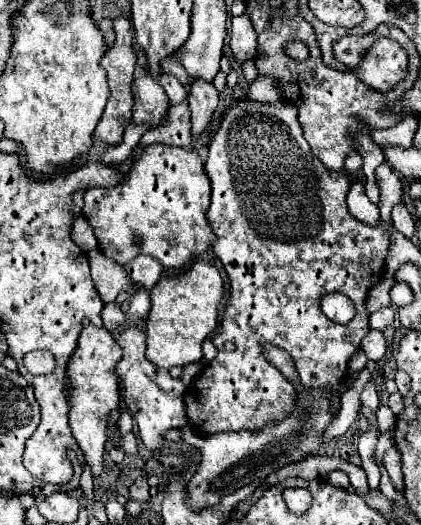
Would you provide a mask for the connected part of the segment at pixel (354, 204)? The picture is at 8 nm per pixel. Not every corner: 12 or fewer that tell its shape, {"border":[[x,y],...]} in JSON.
{"border":[[354,181],[346,203],[368,225],[380,221],[378,207],[366,197],[364,183]]}

